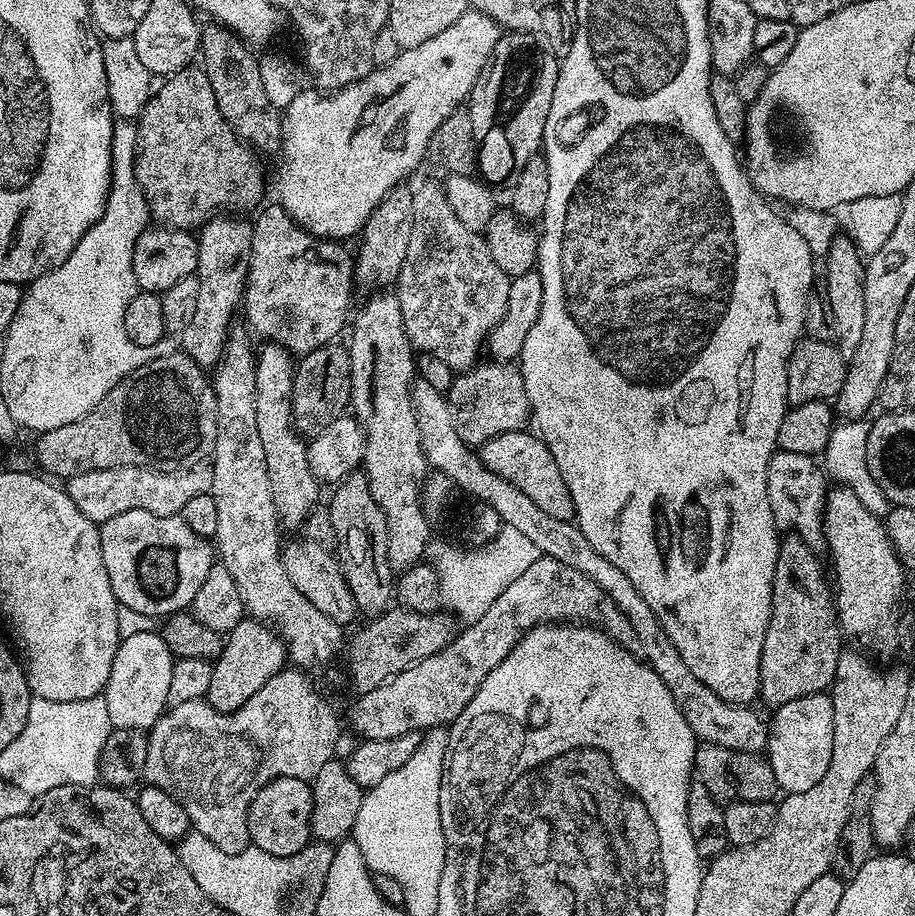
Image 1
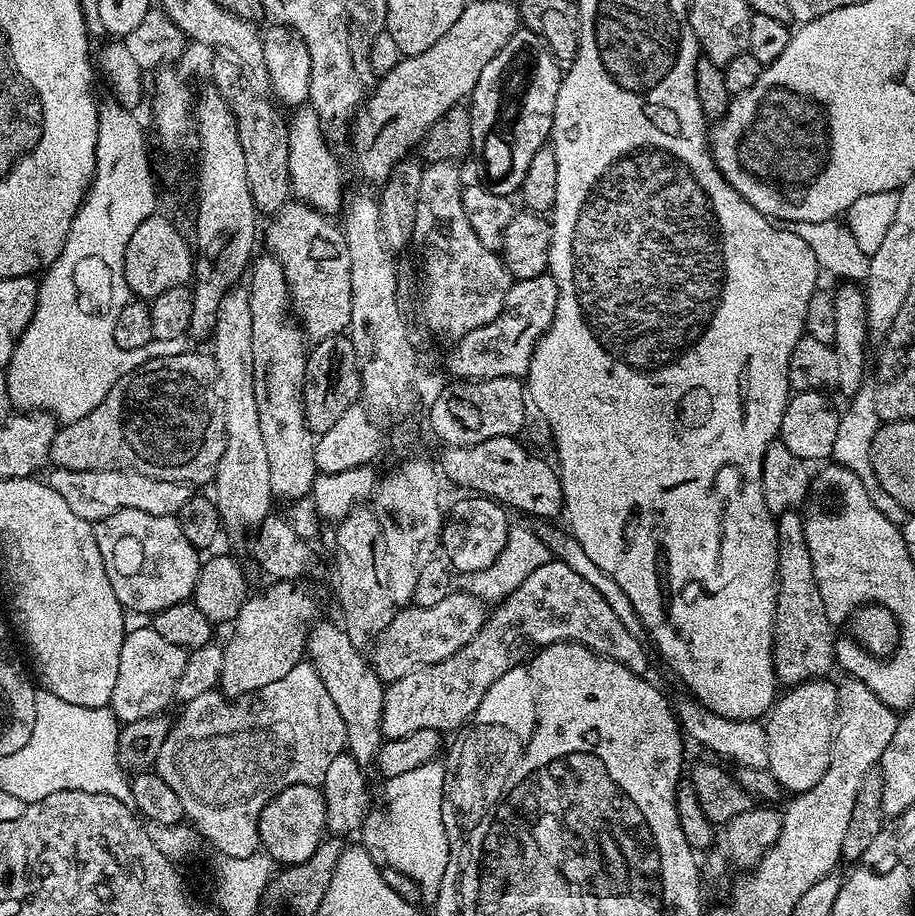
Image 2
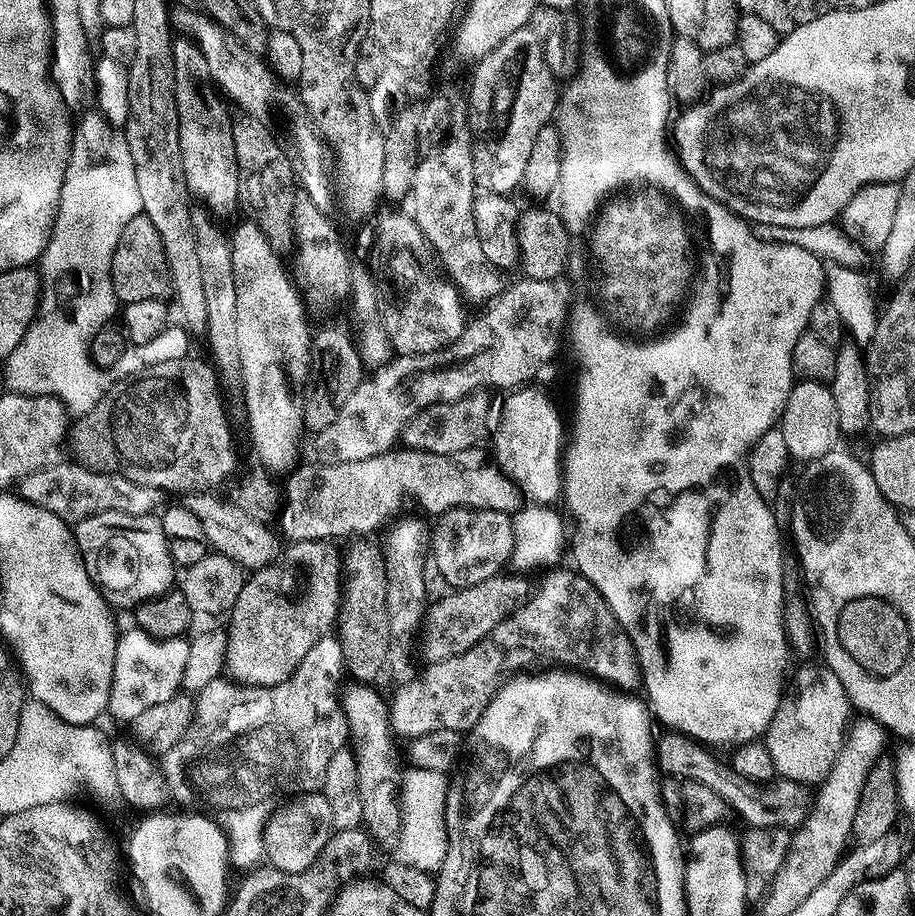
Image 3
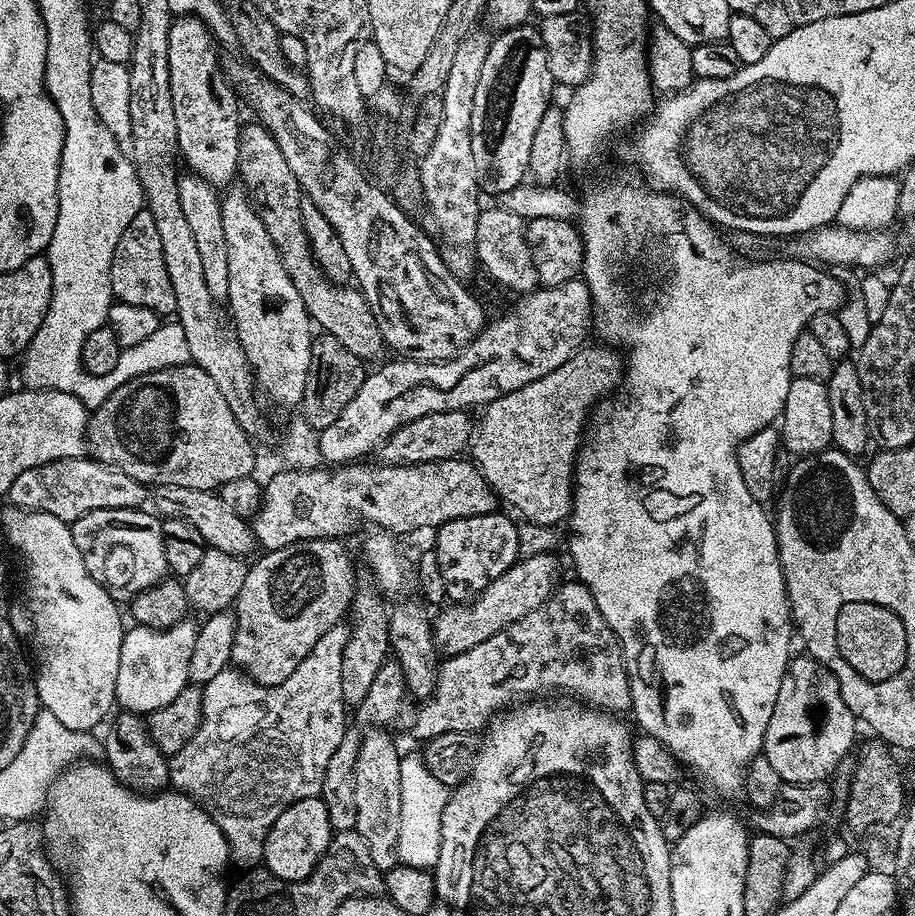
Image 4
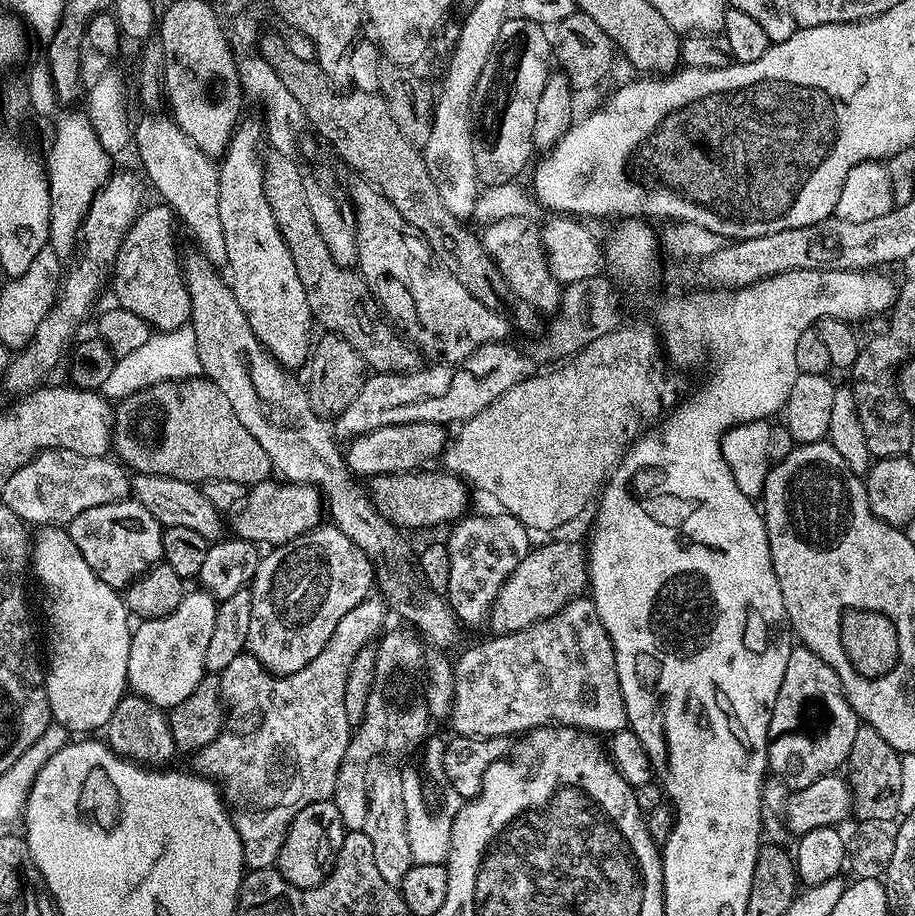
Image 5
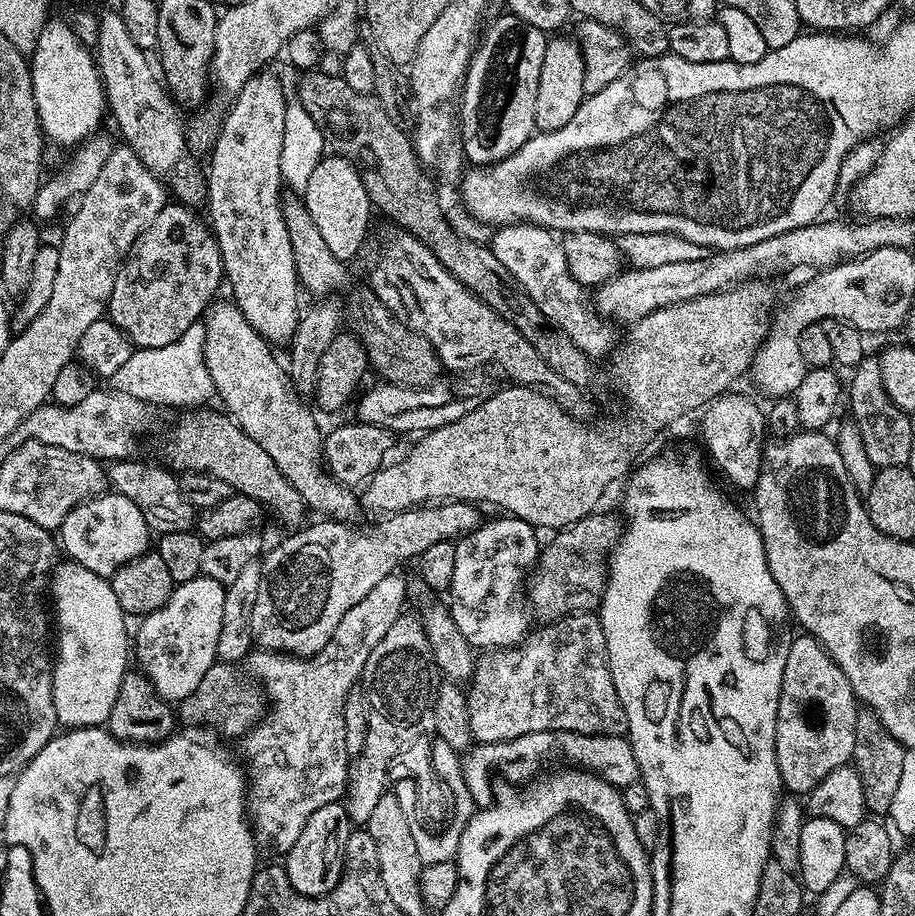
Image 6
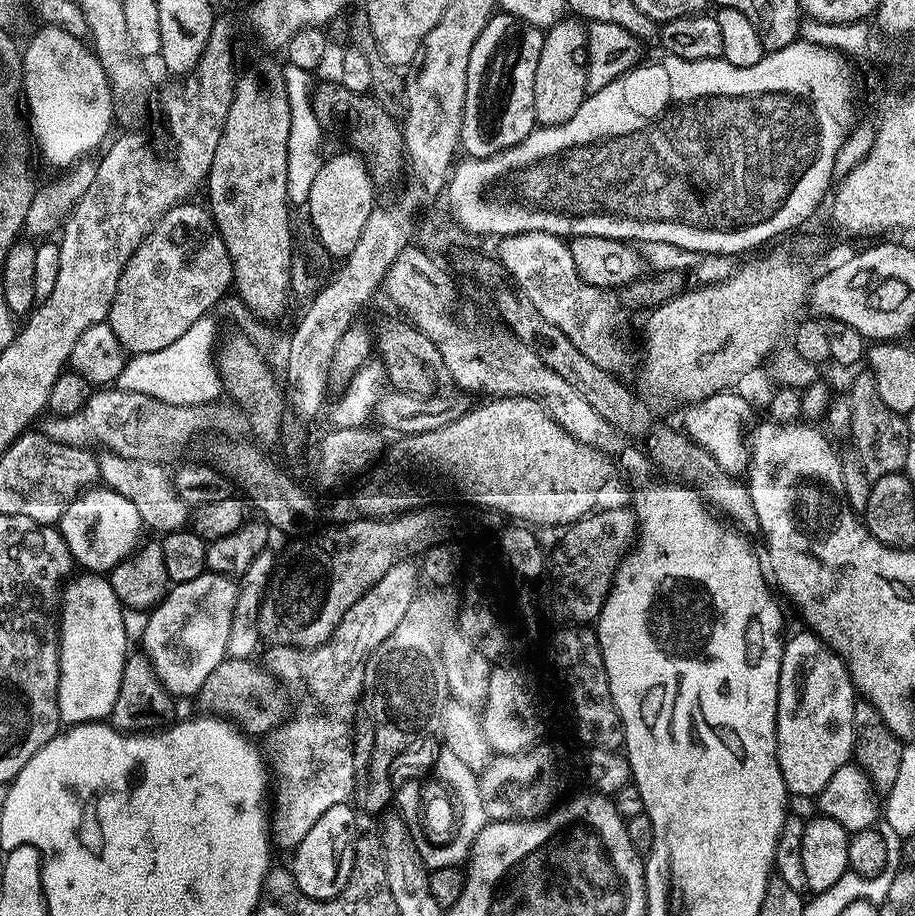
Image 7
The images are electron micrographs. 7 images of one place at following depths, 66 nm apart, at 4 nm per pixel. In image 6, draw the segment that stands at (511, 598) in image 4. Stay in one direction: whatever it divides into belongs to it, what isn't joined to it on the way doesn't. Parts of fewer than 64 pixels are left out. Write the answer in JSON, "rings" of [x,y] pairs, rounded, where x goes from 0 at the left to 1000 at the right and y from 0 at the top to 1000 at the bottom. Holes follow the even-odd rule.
{"rings":[[[659,557],[647,559],[623,575],[609,580],[604,584],[608,586],[591,597],[585,619],[575,633],[575,651],[581,671],[591,682],[655,665],[664,634],[664,612],[669,599],[678,593],[680,568],[677,562],[673,563]]]}

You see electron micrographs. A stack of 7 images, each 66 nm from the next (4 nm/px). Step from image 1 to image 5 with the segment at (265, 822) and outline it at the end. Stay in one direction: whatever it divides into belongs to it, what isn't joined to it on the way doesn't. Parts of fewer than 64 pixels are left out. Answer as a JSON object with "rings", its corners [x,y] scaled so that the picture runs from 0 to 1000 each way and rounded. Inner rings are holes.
{"rings":[[[363,872],[339,876],[339,880],[328,882],[321,897],[316,902],[299,947],[308,954],[308,959],[313,959],[313,963],[321,967],[327,969],[348,967],[354,961],[356,949],[369,932],[377,912],[374,889],[369,889],[369,880],[365,880]]]}

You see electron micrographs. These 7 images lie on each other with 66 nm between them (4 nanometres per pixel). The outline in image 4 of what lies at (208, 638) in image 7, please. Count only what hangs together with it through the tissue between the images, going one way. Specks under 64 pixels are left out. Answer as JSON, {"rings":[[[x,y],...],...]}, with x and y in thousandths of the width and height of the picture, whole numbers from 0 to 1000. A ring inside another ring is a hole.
{"rings":[[[210,675],[177,688],[150,684],[137,689],[129,718],[127,769],[138,777],[163,779],[190,766],[208,747],[208,714],[212,714],[215,689],[215,678]]]}

